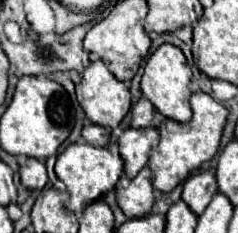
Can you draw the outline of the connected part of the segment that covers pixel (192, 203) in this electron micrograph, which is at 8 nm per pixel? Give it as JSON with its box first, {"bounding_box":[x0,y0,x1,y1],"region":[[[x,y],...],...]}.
{"bounding_box":[182,172,218,216],"region":[[[198,172],[194,176],[190,176],[184,182],[182,188],[182,200],[188,204],[188,208],[200,216],[204,212],[204,208],[210,204],[212,196],[218,192],[218,184],[216,184],[216,176],[212,172]]]}

